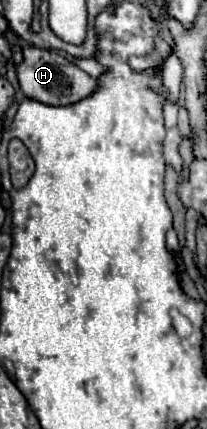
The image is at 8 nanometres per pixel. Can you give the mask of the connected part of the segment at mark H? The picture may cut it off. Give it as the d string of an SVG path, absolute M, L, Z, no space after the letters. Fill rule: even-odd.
M24 48L24 62L16 68L20 90L26 98L48 104L48 106L70 106L84 98L88 98L96 88L98 80L80 70L74 62L64 58L60 52L40 50L40 48Z

